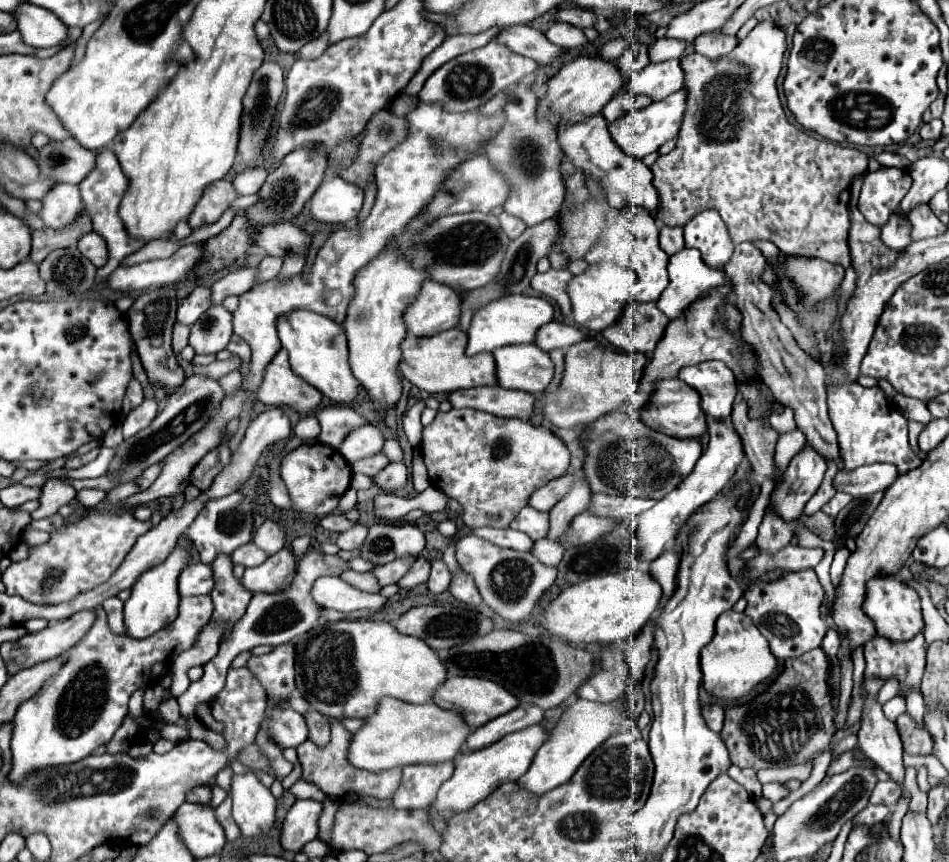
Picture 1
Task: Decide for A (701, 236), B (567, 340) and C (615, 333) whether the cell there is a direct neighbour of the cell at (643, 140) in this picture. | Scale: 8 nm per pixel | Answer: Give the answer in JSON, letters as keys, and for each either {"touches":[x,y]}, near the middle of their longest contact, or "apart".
{"A":"apart","B":"apart","C":"apart"}

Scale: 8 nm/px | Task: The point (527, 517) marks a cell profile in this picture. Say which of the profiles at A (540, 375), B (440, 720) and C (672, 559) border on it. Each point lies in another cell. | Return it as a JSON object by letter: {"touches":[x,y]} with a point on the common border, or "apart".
{"A":"apart","B":"apart","C":"apart"}

